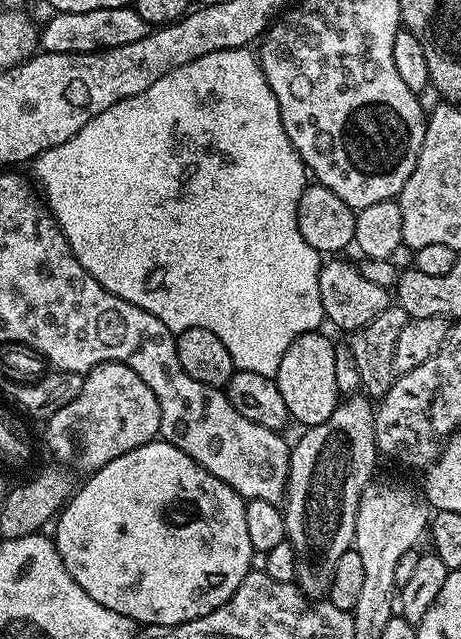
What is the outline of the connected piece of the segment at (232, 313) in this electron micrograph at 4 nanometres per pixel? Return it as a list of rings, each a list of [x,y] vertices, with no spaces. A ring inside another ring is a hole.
[[[250,49],[209,52],[209,56],[201,56],[201,60],[193,60],[189,64],[161,76],[161,80],[157,80],[157,84],[149,84],[149,88],[145,88],[145,92],[113,104],[113,108],[101,112],[101,116],[93,116],[93,120],[89,120],[89,124],[85,124],[85,128],[81,128],[81,132],[77,132],[77,136],[65,140],[65,144],[61,144],[57,148],[49,148],[44,154],[34,159],[34,166],[36,178],[34,181],[37,186],[37,181],[39,181],[40,187],[38,186],[38,189],[41,191],[42,201],[47,209],[54,214],[55,223],[61,228],[67,245],[71,248],[71,255],[79,262],[79,268],[87,273],[87,277],[92,278],[96,286],[102,286],[106,293],[117,296],[120,302],[133,304],[136,310],[147,310],[151,317],[159,320],[161,324],[165,324],[165,328],[169,332],[178,332],[189,328],[205,328],[205,332],[213,332],[213,336],[217,336],[217,340],[221,340],[221,344],[225,344],[225,348],[229,348],[229,356],[233,360],[236,370],[257,372],[257,376],[274,378],[277,368],[281,368],[281,356],[285,356],[285,348],[289,348],[289,344],[293,344],[293,340],[297,340],[297,336],[318,331],[322,327],[319,325],[324,325],[323,305],[319,291],[321,256],[313,248],[309,248],[309,244],[305,244],[305,236],[301,236],[301,228],[297,228],[297,204],[301,200],[301,192],[309,185],[309,171],[303,165],[299,153],[293,148],[289,136],[285,136],[285,128],[281,124],[281,112],[277,108],[277,96],[273,96],[273,88],[269,88],[269,84],[265,80],[259,59]]]

